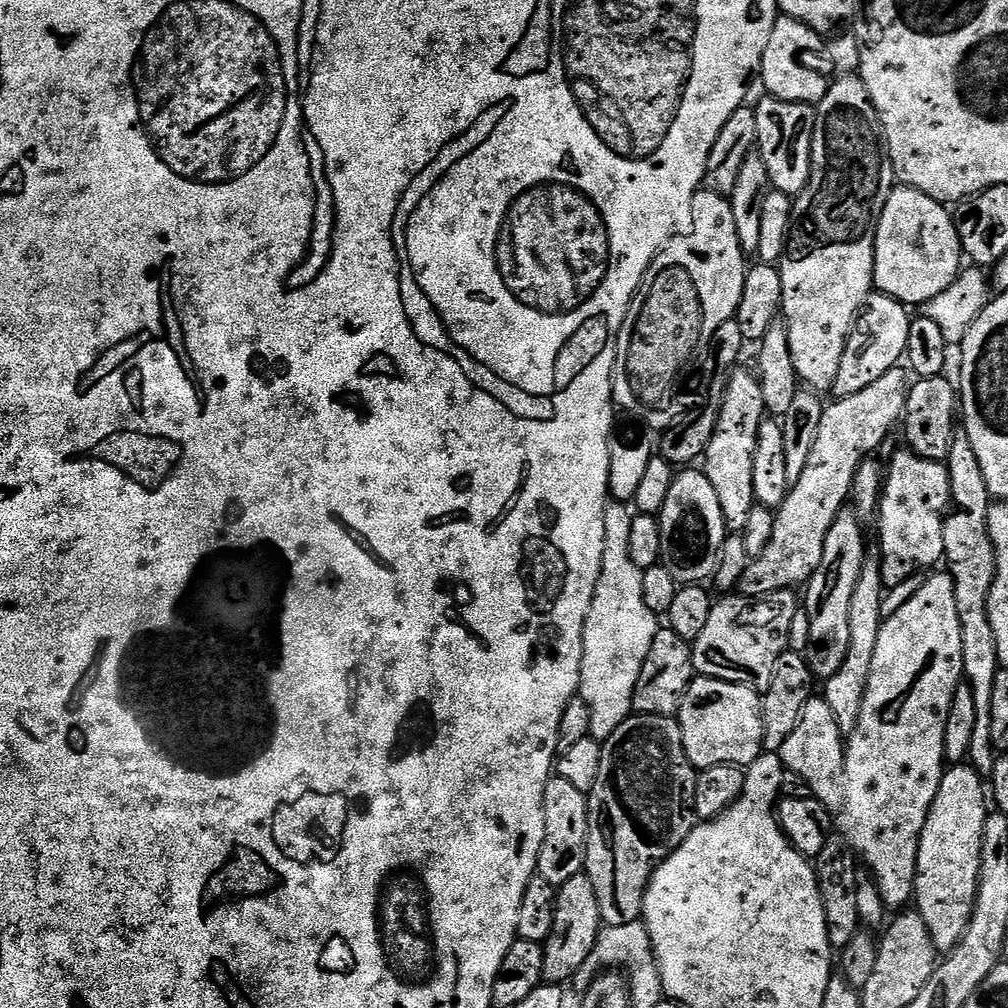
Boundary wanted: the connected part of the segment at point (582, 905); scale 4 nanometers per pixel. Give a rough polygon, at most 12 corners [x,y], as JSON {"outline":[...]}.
{"outline":[[584,872],[556,890],[545,977],[571,981],[601,927]]}

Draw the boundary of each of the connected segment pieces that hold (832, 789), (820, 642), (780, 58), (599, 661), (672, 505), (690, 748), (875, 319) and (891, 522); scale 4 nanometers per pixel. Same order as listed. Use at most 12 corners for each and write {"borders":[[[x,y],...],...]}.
{"borders":[[[810,698],[779,750],[825,809],[844,794],[845,733]],[[841,510],[802,606],[804,661],[829,680],[850,644],[850,598],[864,565],[863,529]],[[777,15],[758,76],[786,102],[819,104],[829,77],[800,61],[818,34]],[[606,506],[578,696],[610,738],[658,627],[630,554],[633,509]],[[677,471],[662,502],[660,563],[711,581],[726,525],[710,478]],[[697,675],[678,719],[697,770],[765,751],[762,696]],[[869,295],[838,362],[833,397],[858,394],[905,359],[913,321]],[[903,451],[878,509],[888,588],[944,560],[947,467]]]}

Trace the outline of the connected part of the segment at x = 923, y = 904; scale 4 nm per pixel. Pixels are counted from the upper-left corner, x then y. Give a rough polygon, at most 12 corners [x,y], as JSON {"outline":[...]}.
{"outline":[[953,763],[922,826],[914,908],[944,954],[980,881],[986,784]]}

